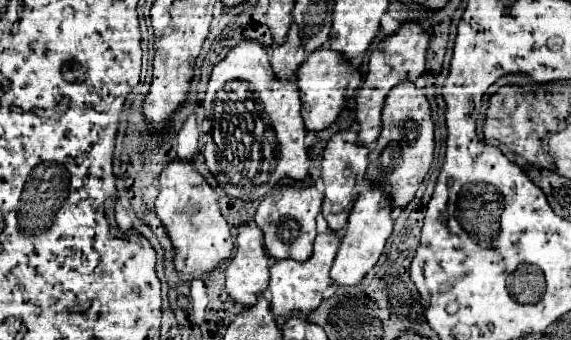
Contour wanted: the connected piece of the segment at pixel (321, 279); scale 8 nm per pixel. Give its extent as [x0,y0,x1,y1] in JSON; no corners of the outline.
[269,230,341,318]

